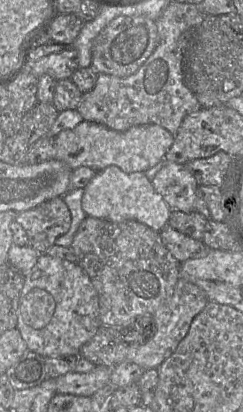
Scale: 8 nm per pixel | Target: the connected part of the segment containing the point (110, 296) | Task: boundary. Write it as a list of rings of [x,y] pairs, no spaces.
[[[86,216],[71,244],[79,264],[90,277],[99,295],[101,325],[123,327],[140,316],[152,316],[174,293],[180,264],[163,244],[160,233],[135,220],[112,222]]]

